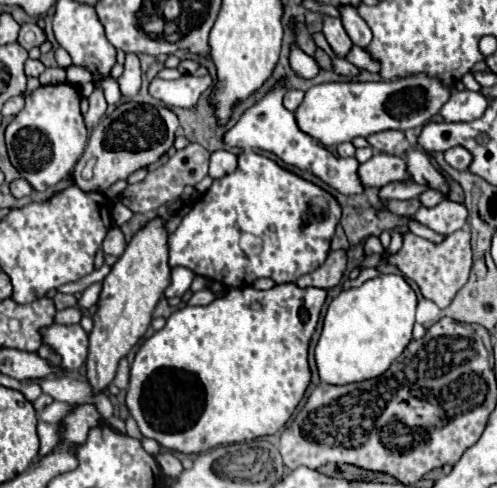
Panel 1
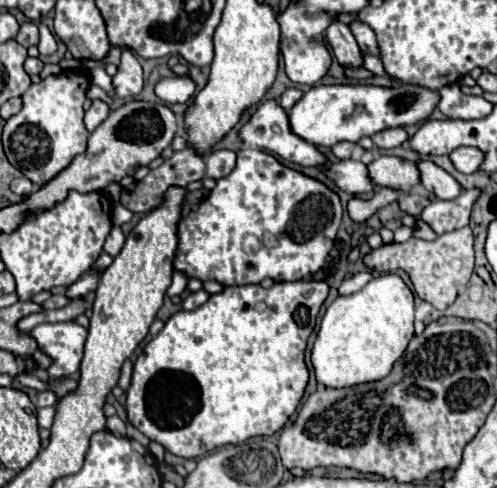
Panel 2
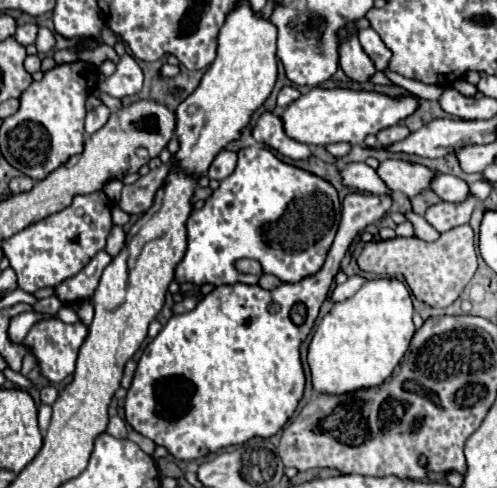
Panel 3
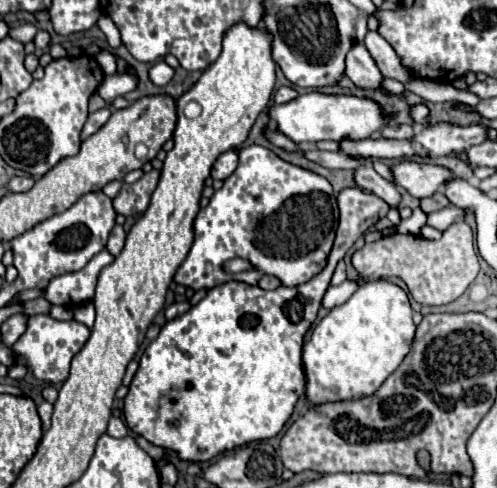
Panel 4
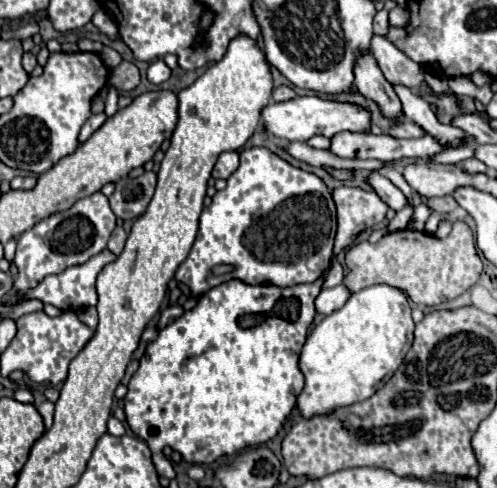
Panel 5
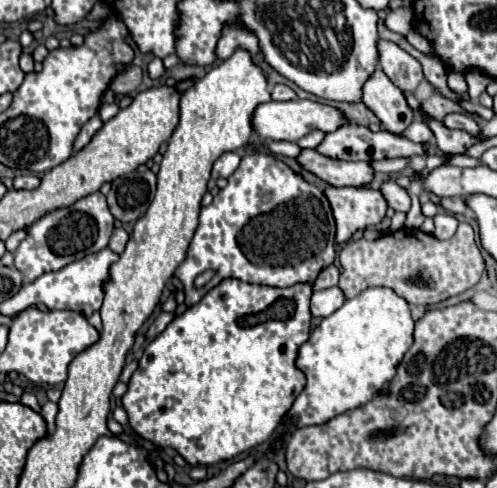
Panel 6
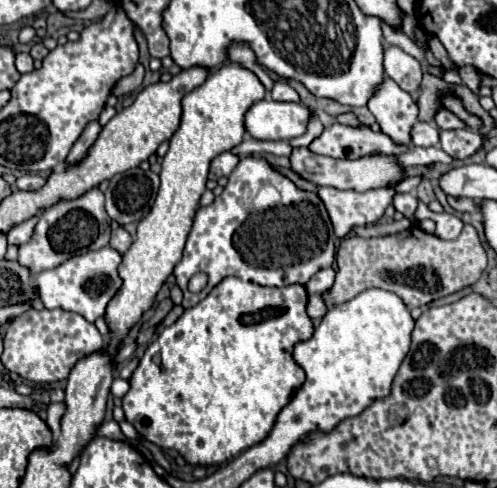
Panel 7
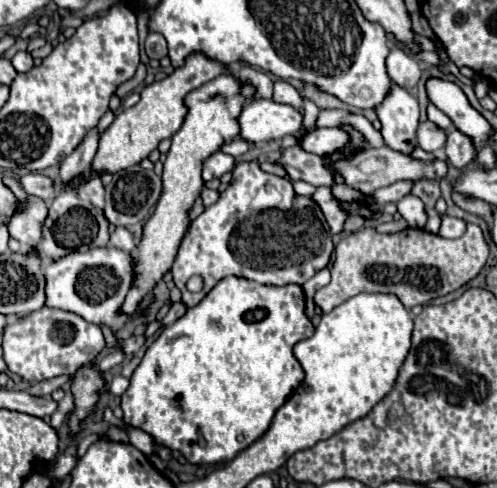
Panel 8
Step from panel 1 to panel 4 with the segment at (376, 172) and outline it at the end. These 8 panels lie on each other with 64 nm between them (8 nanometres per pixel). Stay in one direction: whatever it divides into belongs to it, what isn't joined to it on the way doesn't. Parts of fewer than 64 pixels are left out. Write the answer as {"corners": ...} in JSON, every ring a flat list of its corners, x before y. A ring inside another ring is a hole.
{"corners":[[412,160,394,164,390,166,390,170,392,170,394,186,406,190,414,198,432,196,440,188,440,184,444,184,444,180,452,178,452,172,442,166,418,164]]}

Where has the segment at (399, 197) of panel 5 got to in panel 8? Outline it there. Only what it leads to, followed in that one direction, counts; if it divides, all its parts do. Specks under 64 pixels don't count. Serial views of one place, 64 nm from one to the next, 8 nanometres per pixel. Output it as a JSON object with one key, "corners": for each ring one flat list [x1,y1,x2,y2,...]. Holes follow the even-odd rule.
{"corners":[[406,194,402,200,396,202,398,212,408,220,410,228,424,228,426,224,426,212,424,212,424,204,420,198]]}

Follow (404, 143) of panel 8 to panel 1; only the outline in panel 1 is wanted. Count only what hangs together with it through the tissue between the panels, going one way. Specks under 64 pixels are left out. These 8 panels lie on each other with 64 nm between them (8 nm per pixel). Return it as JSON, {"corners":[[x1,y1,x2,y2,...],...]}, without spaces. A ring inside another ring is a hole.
{"corners":[[326,16,324,22,322,22,322,34,326,36,334,54,340,56,340,58,344,58,346,52,352,48,352,40,348,40,348,34,344,32,344,26,340,24,340,18]]}

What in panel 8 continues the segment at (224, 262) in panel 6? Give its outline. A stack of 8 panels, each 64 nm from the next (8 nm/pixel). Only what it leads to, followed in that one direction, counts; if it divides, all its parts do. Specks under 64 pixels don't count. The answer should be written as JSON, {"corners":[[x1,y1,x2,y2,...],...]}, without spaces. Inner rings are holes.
{"corners":[[238,162,232,170,232,182,220,194,218,202,204,208,204,212,190,224,190,230,184,236,178,256,174,260,172,274,174,274,174,284,182,292,182,302,186,304,186,308,190,308,190,306,196,306,224,276,248,278,258,284,272,284,272,286,286,286,286,284,302,286,318,270,328,266,332,250,334,250,334,244,332,244,330,226,328,226,320,206,316,202,312,202,310,196,298,196,288,180,264,172,258,162],[266,186,272,186,280,194,280,200,274,206,268,204,266,208,258,208,254,204,254,200,258,196,258,190,262,190],[194,274,200,274,204,278,204,288,198,294,188,292,188,288,186,288,188,278]]}

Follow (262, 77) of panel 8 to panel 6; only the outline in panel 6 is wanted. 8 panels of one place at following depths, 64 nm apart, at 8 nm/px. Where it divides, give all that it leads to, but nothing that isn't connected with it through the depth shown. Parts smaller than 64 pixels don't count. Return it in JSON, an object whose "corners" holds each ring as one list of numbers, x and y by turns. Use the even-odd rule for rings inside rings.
{"corners":[[240,20,222,28,222,36,216,44,216,58,222,60,222,58,232,56,232,48,248,48,248,52,252,52,252,56,256,56,260,50,256,34,248,28,244,28,244,24]]}

